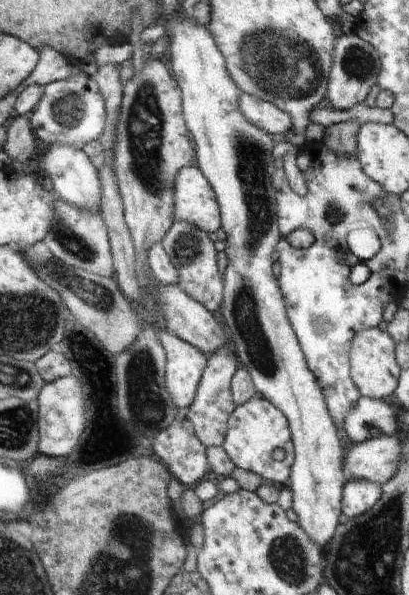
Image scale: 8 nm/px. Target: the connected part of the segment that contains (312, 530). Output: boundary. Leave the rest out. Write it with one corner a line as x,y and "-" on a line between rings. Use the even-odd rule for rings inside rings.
177,17
166,22
168,24
168,31
171,32
171,44
168,48
168,54
172,58
172,68
174,71
174,76
177,76
177,83
181,87
181,95
184,97
184,117
185,123
188,125
190,132
193,132
194,142
197,144
197,167
201,169
204,176
208,178
209,183
212,185
214,192
218,195
218,200
221,204
221,217
222,224
224,226
224,232
226,233
225,240
225,253
227,254
228,265
226,267
226,276
225,276
225,302
222,303
221,311
218,313
218,317
226,330
228,335
228,344
232,345
232,348
239,360
240,368
246,369
250,376
252,377
252,382
254,383
256,392
260,392
266,400
269,400
284,416
288,419
289,427
291,430
290,441
293,443
295,450
295,457
289,472
290,479
290,491
293,496
293,510
298,515
297,523
300,527
306,531
306,534
310,540
315,540
315,543
318,543
320,546
324,547
330,540
332,540
335,532
337,531
338,516
342,513
342,503
341,498
343,495
343,488
345,482
348,480
346,472
343,470
344,454
342,453
342,446
340,446
340,440
338,439
338,428
334,424
334,421
331,419
329,410
326,406
326,401
324,395
322,394
321,386
317,383
316,377
312,374
309,366
307,365
304,353
300,348
296,333
294,332
293,326
291,325
290,319
287,315
287,310
285,307
285,302
283,299
282,291
280,290
280,285
278,279
272,271
272,266
274,266
274,260
272,259
272,252
274,252
278,241
280,240
280,232
277,225
277,204
275,201
275,188
273,187
272,175
276,170
274,166
274,158
272,157
272,149
276,146
277,138
275,138
270,133
267,133
265,130
259,129
257,126
254,126
241,112
238,104
238,97
240,94
239,88
234,84
234,81
231,79
229,72
227,71
227,64
225,56
222,54
221,50
217,47
216,40
214,36
209,32
208,29
202,28
200,24
194,24
192,21
186,21
184,18

